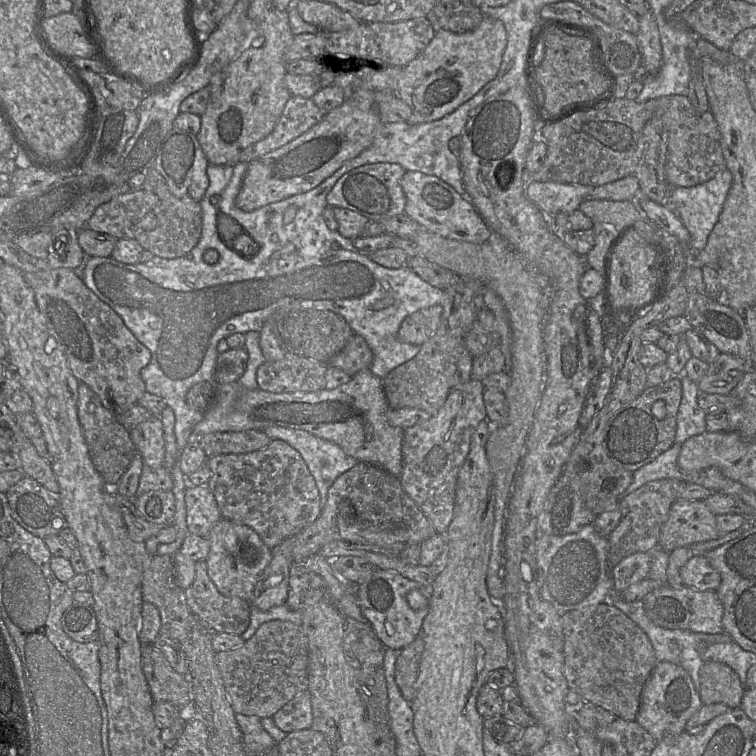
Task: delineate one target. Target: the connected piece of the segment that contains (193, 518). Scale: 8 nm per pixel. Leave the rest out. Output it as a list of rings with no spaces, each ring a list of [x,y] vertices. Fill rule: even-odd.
[[[187,485],[184,494],[189,534],[207,537],[222,518],[216,500],[207,485]]]

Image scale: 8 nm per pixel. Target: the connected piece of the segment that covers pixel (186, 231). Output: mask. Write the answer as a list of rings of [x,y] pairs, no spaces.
[[[155,162],[145,172],[145,181],[142,189],[155,193],[160,201],[159,223],[148,231],[137,233],[135,239],[140,246],[152,252],[154,255],[172,259],[187,254],[198,242],[202,228],[202,210],[199,202],[186,196],[178,198],[174,196],[163,178],[156,170]]]

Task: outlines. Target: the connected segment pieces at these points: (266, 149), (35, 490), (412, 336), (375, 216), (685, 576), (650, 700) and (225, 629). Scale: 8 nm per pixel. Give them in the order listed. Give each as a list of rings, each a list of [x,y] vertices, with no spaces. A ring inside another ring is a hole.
[[[291,95],[273,131],[245,148],[240,162],[249,163],[284,146],[317,124],[324,115],[311,98]]]
[[[25,476],[14,484],[6,493],[11,515],[14,520],[33,535],[44,539],[56,536],[66,527],[66,521],[61,511],[59,498],[54,497],[35,479]]]
[[[440,303],[410,314],[403,320],[398,338],[404,343],[421,346],[438,329],[442,311]]]
[[[397,163],[366,164],[345,173],[326,196],[327,206],[347,208],[370,221],[382,221],[404,213],[406,197],[401,179],[406,170]]]
[[[694,555],[680,570],[684,586],[698,591],[716,591],[721,576],[705,555]]]
[[[657,662],[643,686],[635,720],[659,742],[685,731],[687,721],[702,705],[699,693],[686,670],[671,662]]]
[[[205,561],[195,562],[195,578],[190,587],[185,589],[186,602],[190,611],[201,624],[213,633],[241,635],[250,623],[250,602],[239,597],[222,595],[209,578]]]

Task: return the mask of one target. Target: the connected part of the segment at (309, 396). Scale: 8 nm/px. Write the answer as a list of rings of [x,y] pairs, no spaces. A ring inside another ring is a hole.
[[[370,368],[359,371],[351,380],[334,389],[320,389],[312,392],[272,393],[260,388],[247,389],[239,382],[215,384],[215,393],[202,420],[193,429],[193,439],[216,432],[241,432],[246,430],[264,431],[279,426],[305,430],[319,438],[340,446],[346,455],[357,461],[374,464],[394,476],[401,476],[403,469],[402,438],[404,429],[392,426],[387,420],[390,410],[383,389],[382,379],[374,375]]]

